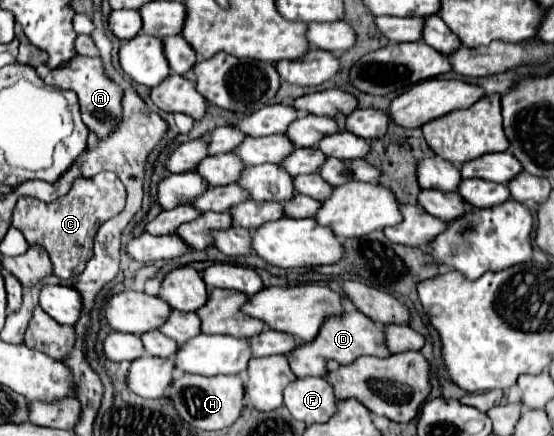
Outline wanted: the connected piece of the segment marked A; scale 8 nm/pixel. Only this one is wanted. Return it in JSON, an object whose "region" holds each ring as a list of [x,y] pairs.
{"region":[[[76,54],[70,60],[70,66],[52,70],[44,78],[44,82],[52,84],[52,86],[58,86],[60,90],[74,90],[76,92],[76,96],[80,100],[80,110],[82,110],[84,124],[98,138],[106,138],[106,136],[110,136],[118,128],[118,124],[122,120],[122,98],[124,98],[124,90],[106,74],[100,58],[86,58],[86,56],[78,56]]]}

